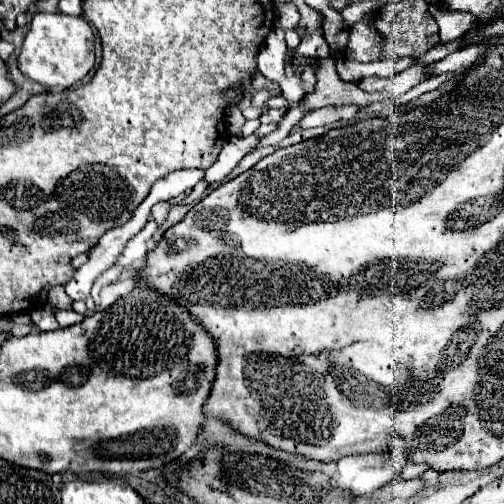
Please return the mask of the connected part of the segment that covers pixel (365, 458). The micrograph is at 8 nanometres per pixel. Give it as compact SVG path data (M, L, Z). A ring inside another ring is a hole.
M394 437L388 457L372 453L342 457L336 463L338 473L334 487L352 497L372 495L380 487L392 483L406 463L408 459L406 459L404 441L400 437Z

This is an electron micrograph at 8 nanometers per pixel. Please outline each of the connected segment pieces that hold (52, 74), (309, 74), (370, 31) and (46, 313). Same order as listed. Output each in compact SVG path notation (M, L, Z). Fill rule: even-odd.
M36 13L18 55L18 67L26 77L38 81L44 87L72 87L94 67L92 27L84 21L84 17L72 17L64 13Z
M304 65L302 81L305 88L305 95L310 94L310 91L314 91L314 85L316 84L315 70L307 65Z
M374 11L366 13L358 23L350 27L350 39L344 47L344 55L352 61L370 63L374 59L382 59L382 35L374 31Z
M48 303L38 307L38 309L32 309L30 317L32 317L36 329L40 329L40 331L54 331L54 329L60 327L56 317L54 317L54 311L52 311L52 307Z

